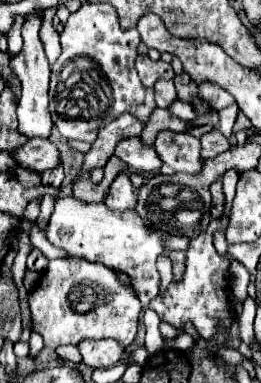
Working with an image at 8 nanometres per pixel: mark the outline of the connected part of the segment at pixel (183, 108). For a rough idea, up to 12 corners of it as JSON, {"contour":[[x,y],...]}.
{"contour":[[180,99],[168,107],[172,115],[192,121],[196,113],[190,103]]}

